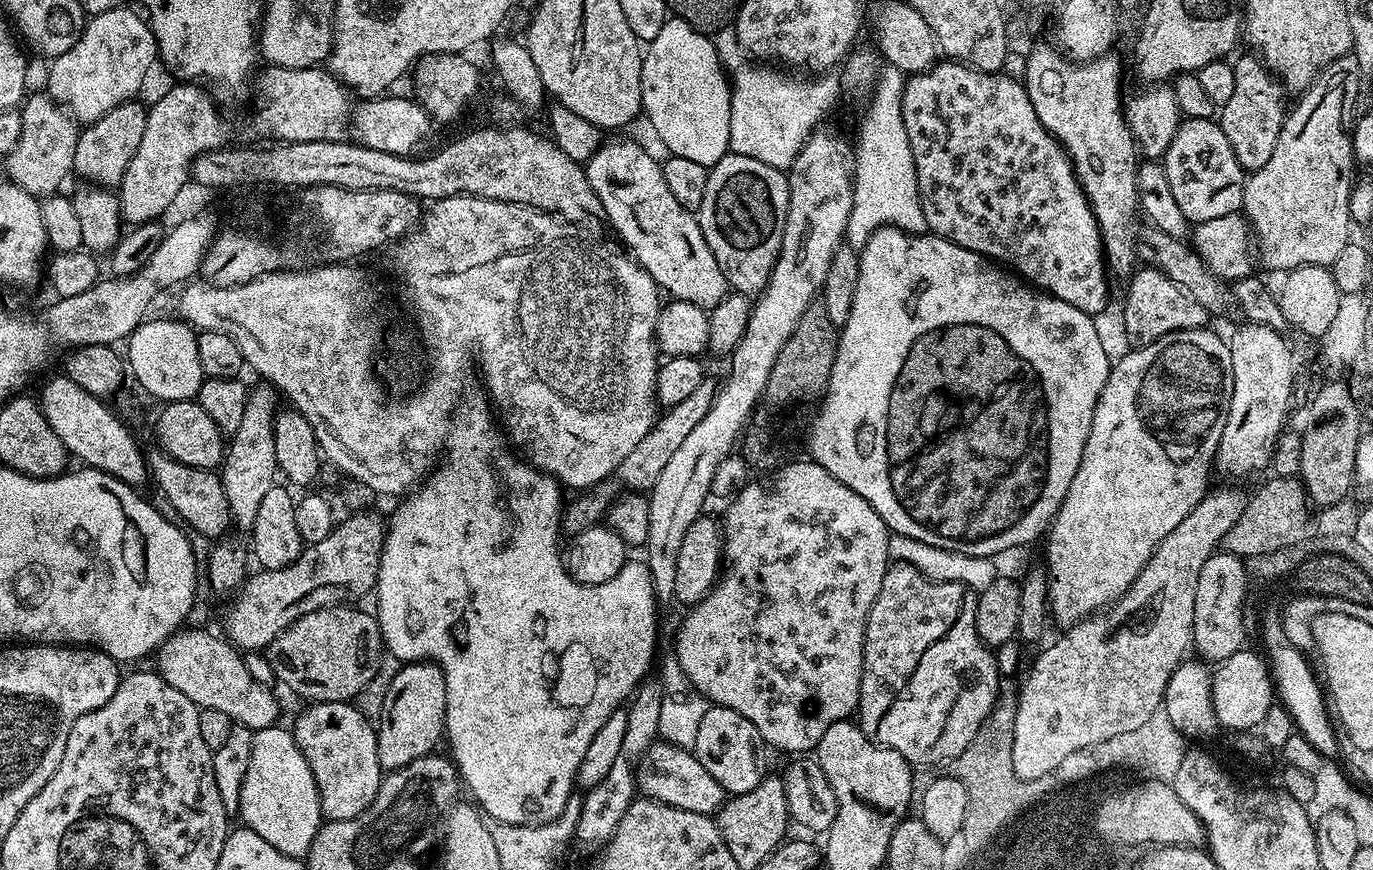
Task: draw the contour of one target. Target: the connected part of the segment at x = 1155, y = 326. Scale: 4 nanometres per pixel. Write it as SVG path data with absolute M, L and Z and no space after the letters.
M1156 266L1137 267L1127 284L1128 294L1124 298L1124 336L1132 348L1145 348L1150 346L1150 342L1171 332L1194 330L1209 323L1209 311Z

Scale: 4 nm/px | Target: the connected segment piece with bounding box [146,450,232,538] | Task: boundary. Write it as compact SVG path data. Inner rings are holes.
M160 450L148 452L146 456L150 469L150 480L164 500L197 532L200 536L220 538L232 524L232 515L228 509L226 496L220 485L220 477L215 471L206 468L195 468L178 463L174 458L164 455Z

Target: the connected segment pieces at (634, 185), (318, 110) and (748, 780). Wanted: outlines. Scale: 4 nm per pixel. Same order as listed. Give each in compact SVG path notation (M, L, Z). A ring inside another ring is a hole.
M609 139L589 158L586 171L594 194L598 194L598 202L602 202L602 213L607 223L608 220L612 223L613 230L624 239L623 247L650 274L657 286L669 297L685 300L705 310L715 308L718 301L724 299L730 288L728 277L719 268L718 262L714 262L714 254L710 254L710 246L706 246L699 219L684 208L674 194L670 194L659 159L656 161L642 145L632 140Z
M320 66L262 68L256 84L256 109L252 112L252 128L258 135L273 136L273 141L286 144L345 139L346 121L352 115L354 100L349 89L331 72Z
M708 707L705 717L699 723L694 755L698 762L702 762L710 778L714 778L714 782L724 788L725 793L741 796L760 784L766 775L763 751L765 749L758 730L746 718L742 718L742 714L729 708Z

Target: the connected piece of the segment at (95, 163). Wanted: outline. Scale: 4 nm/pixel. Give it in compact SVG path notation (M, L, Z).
M130 99L124 104L114 106L114 110L110 110L106 114L102 114L102 118L98 118L93 124L87 125L81 131L78 138L78 146L74 146L74 166L73 173L78 177L85 176L87 183L92 186L111 189L113 186L119 185L122 174L126 174L126 166L130 166L130 158L134 158L135 152L138 150L139 144L142 143L142 134L146 130L146 118L148 113L145 105L136 104L135 99Z

